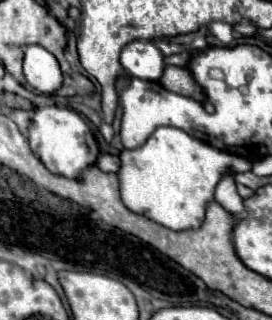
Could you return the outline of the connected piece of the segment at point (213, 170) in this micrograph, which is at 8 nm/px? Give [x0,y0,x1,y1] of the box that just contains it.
[118,126,252,230]

